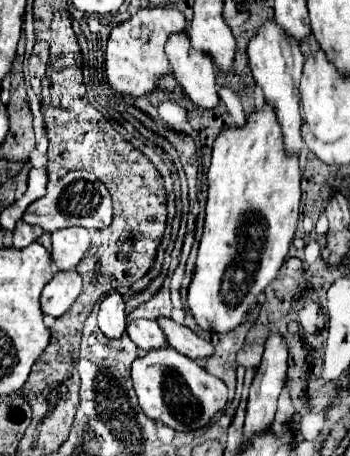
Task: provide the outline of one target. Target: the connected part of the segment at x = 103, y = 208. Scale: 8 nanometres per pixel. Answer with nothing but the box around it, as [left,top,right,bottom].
[23,170,113,232]

